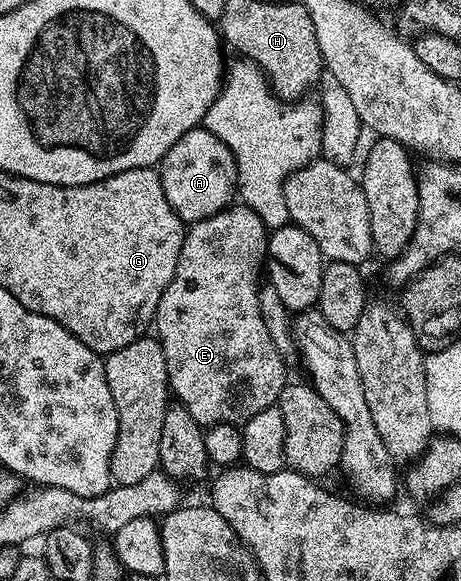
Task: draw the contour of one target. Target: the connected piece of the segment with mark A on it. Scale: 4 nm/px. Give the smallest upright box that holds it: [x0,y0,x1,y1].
[158,125,237,225]

